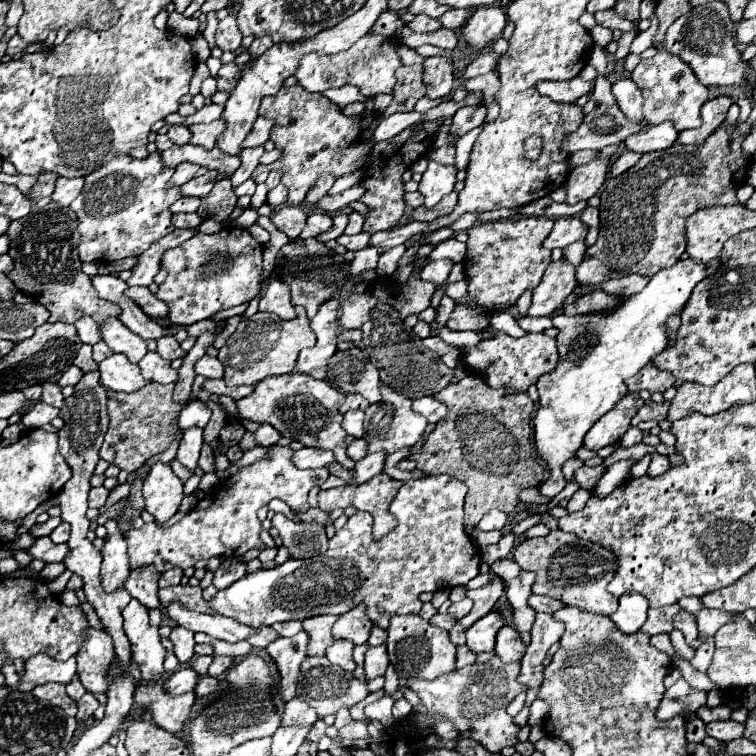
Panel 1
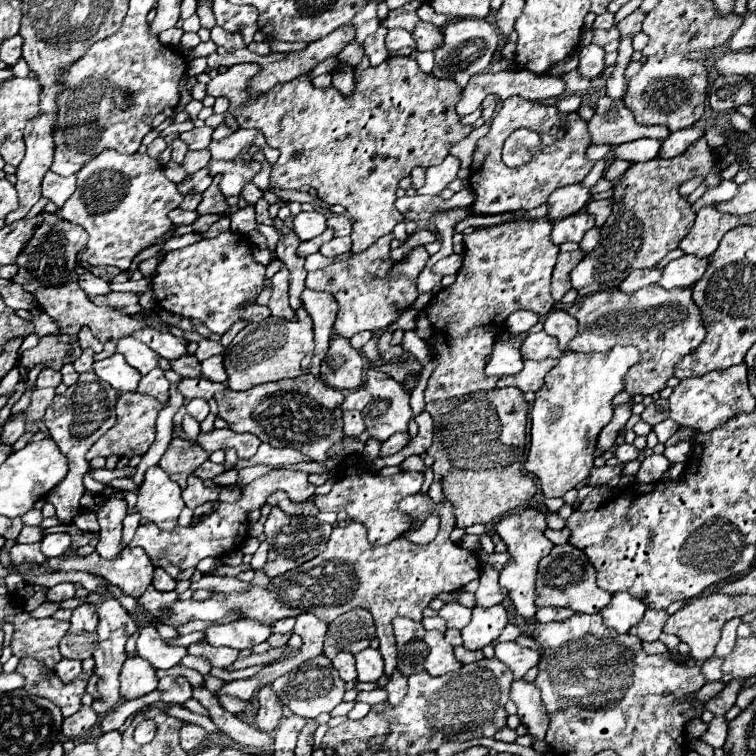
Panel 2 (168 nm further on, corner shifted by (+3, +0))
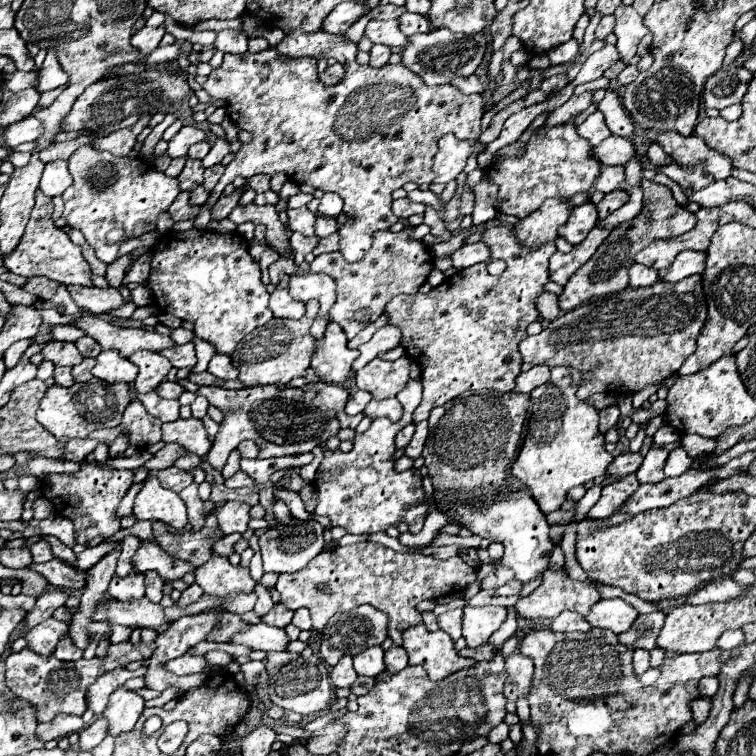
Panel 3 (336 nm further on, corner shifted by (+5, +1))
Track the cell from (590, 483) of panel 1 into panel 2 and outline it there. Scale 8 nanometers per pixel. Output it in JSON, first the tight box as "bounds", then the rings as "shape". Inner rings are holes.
{"bounds":[587,465,621,485],"shape":[[[603,465],[603,467],[593,467],[589,471],[589,477],[587,477],[587,485],[605,485],[609,483],[615,475],[621,473],[621,465],[617,467],[611,467],[611,465]]]}

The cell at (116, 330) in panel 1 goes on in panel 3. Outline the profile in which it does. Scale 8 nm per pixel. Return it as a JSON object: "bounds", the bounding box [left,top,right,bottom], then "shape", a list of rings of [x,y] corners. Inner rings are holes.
{"bounds":[129,352,173,394],"shape":[[[135,352],[129,360],[139,368],[135,380],[135,390],[139,394],[147,394],[153,388],[157,388],[157,384],[161,384],[167,378],[169,370],[173,368],[171,362],[157,352]]]}

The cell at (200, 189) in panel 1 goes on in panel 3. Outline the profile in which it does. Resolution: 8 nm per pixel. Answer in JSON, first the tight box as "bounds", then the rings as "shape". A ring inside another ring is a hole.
{"bounds":[179,158,203,190],"shape":[[[187,158],[187,164],[179,176],[179,188],[181,190],[193,190],[203,182],[203,166],[201,160]]]}

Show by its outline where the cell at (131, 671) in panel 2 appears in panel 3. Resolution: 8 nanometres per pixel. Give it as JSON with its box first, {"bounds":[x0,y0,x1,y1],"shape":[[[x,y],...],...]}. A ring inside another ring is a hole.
{"bounds":[101,686,143,736],"shape":[[[123,686],[117,688],[107,702],[105,712],[101,714],[109,724],[109,736],[119,736],[125,732],[131,732],[135,722],[139,720],[143,712],[143,698],[131,690],[125,690]]]}

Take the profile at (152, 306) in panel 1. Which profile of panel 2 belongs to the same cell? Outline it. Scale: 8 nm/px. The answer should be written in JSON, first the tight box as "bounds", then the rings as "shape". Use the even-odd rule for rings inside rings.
{"bounds":[91,291,141,315],"shape":[[[111,291],[111,293],[101,295],[101,297],[91,297],[91,301],[95,301],[97,305],[105,305],[105,307],[117,307],[129,315],[141,313],[139,297],[135,293],[113,293]]]}

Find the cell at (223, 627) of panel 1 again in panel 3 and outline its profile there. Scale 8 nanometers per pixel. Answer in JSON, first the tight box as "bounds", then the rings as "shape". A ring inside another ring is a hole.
{"bounds":[233,624,289,652],"shape":[[[249,624],[245,632],[241,632],[239,636],[233,636],[233,644],[245,644],[253,650],[265,650],[265,652],[283,652],[287,650],[289,644],[289,636],[283,628],[275,628],[269,624]]]}

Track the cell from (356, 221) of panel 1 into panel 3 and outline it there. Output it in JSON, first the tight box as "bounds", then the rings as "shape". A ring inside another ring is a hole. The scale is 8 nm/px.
{"bounds":[315,214,339,238],"shape":[[[321,214],[317,216],[317,220],[315,220],[315,234],[317,234],[319,238],[325,238],[325,236],[337,232],[337,230],[339,230],[339,224],[337,224],[335,218],[321,216]]]}

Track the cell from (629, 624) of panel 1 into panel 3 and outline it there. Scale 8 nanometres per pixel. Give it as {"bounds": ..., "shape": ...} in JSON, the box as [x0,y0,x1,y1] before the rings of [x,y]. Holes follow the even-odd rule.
{"bounds":[585,598,637,634],"shape":[[[621,598],[599,600],[585,616],[585,620],[593,628],[605,628],[611,630],[613,634],[625,632],[635,622],[635,618],[637,618],[637,610]]]}

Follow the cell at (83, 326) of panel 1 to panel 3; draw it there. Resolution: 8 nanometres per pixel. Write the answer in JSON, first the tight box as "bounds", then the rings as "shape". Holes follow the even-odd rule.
{"bounds":[75,336,101,358],"shape":[[[91,336],[79,338],[79,340],[75,342],[75,346],[79,348],[79,352],[81,352],[85,358],[95,358],[95,356],[101,352],[101,346],[99,346]]]}

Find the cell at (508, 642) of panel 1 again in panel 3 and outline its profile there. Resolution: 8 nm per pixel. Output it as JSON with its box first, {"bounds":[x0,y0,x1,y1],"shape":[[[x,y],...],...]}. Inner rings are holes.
{"bounds":[505,652,533,702],"shape":[[[515,652],[505,658],[507,682],[505,682],[505,698],[517,702],[519,698],[527,698],[533,680],[533,660]]]}

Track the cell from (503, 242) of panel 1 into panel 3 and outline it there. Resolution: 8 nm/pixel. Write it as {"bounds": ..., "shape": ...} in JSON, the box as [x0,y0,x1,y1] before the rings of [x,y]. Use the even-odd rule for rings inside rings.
{"bounds":[385,226,557,422],"shape":[[[485,226],[481,228],[483,242],[491,248],[493,260],[505,260],[507,268],[501,276],[491,276],[485,264],[475,264],[459,274],[447,278],[441,286],[431,288],[429,294],[399,294],[387,306],[385,314],[389,324],[401,330],[399,346],[405,348],[407,356],[419,364],[421,368],[421,384],[423,384],[423,400],[413,412],[413,422],[423,422],[429,418],[429,412],[435,406],[443,406],[445,402],[461,396],[467,390],[497,390],[511,392],[515,388],[515,378],[521,372],[521,354],[519,342],[527,338],[527,326],[539,318],[535,308],[535,298],[543,292],[543,284],[549,280],[549,256],[557,250],[555,244],[545,244],[539,250],[529,250],[519,246],[515,240],[515,232],[511,226]]]}

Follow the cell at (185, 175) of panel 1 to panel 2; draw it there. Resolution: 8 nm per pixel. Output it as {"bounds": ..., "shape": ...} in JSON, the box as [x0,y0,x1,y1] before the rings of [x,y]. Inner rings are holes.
{"bounds":[183,149,211,175],"shape":[[[205,149],[205,151],[189,151],[189,153],[185,155],[183,169],[191,175],[191,173],[195,173],[197,169],[203,169],[203,167],[209,163],[209,159],[211,159],[209,149]]]}

